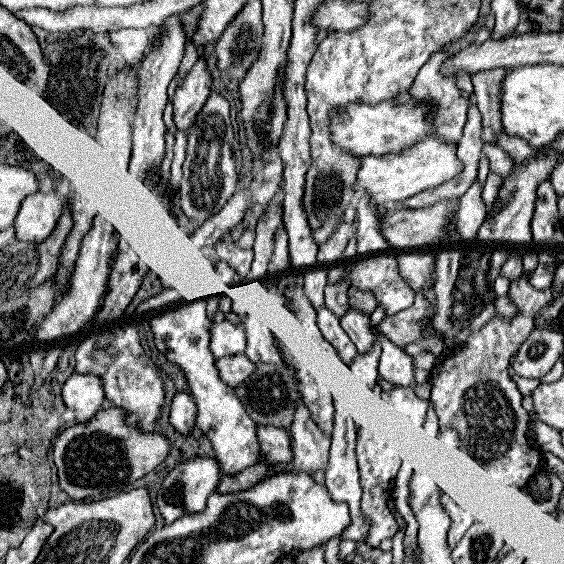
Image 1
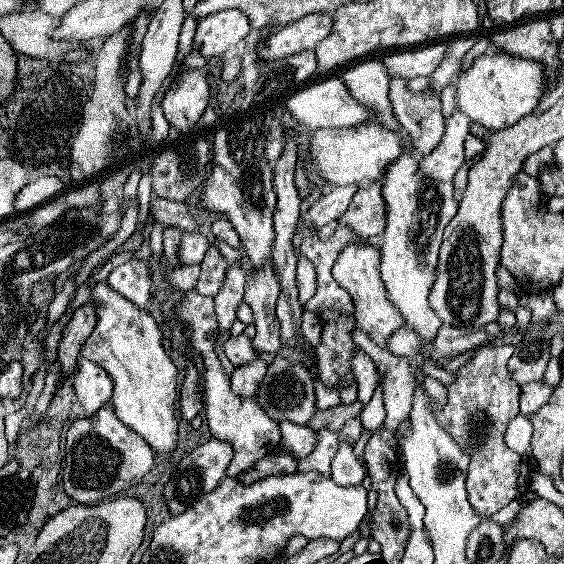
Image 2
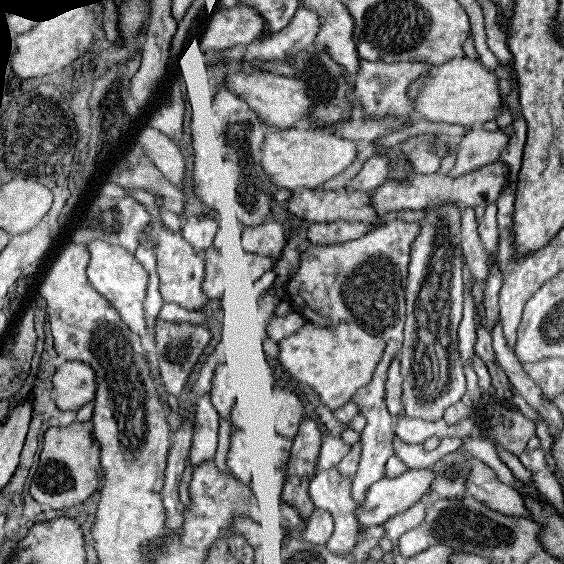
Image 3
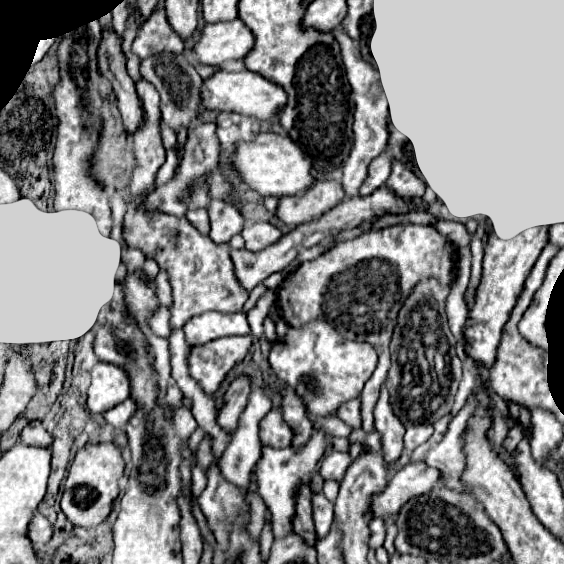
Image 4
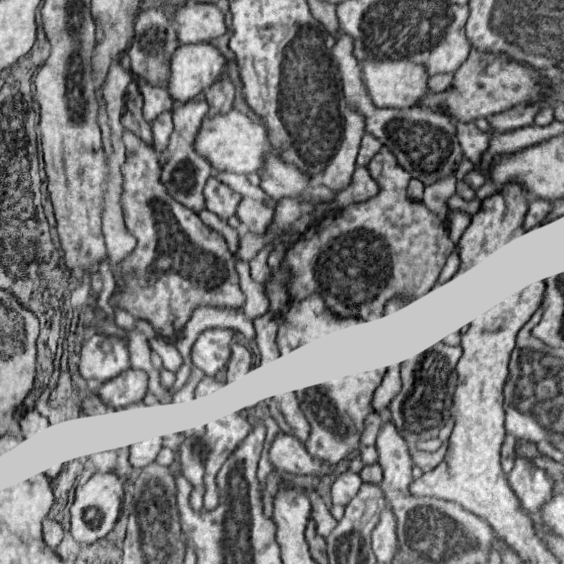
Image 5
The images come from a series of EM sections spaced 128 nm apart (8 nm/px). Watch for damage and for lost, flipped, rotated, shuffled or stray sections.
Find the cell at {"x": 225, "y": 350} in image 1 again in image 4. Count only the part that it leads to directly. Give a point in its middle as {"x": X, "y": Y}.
{"x": 239, "y": 459}

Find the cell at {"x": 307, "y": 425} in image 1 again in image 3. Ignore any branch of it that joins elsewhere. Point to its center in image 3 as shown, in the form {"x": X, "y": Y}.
{"x": 330, "y": 492}

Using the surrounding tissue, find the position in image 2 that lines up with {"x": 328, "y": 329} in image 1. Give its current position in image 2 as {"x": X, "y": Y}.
{"x": 321, "y": 343}

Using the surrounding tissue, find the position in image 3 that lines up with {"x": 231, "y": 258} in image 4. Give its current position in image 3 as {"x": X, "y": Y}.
{"x": 214, "y": 253}

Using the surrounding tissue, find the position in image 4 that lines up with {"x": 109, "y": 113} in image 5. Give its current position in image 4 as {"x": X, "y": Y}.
{"x": 116, "y": 127}

